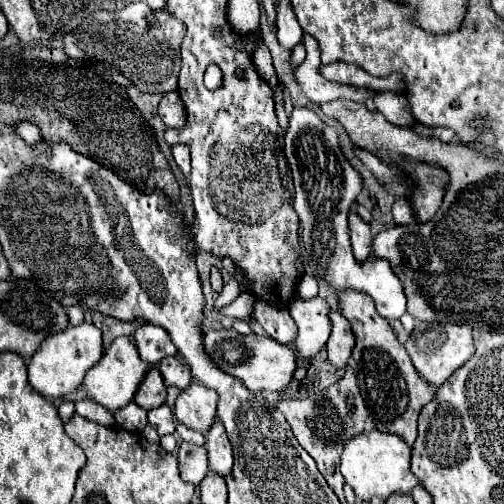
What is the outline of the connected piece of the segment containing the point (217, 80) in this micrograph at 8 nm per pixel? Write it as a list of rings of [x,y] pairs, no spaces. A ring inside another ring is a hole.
[[[209,65],[207,72],[204,74],[204,84],[209,90],[215,90],[215,88],[219,88],[223,84],[223,72],[221,72],[219,66]]]

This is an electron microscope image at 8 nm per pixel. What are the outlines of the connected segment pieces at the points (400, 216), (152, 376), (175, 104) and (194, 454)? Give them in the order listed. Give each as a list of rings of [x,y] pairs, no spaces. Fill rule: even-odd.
[[[397,198],[395,204],[393,204],[393,218],[399,226],[405,226],[405,224],[411,224],[413,222],[413,208],[409,204],[409,200],[403,200],[403,198]]]
[[[151,366],[149,372],[145,374],[145,378],[141,380],[137,392],[135,392],[135,402],[145,408],[145,410],[151,410],[151,408],[157,408],[165,402],[165,396],[167,396],[167,388],[163,384],[163,378],[161,378],[161,372],[157,366]]]
[[[167,92],[163,94],[163,100],[159,102],[159,114],[163,122],[169,128],[183,128],[185,126],[185,106],[181,104],[181,98],[177,92]]]
[[[181,442],[179,452],[177,452],[177,460],[179,460],[179,472],[181,478],[189,484],[199,486],[201,480],[207,476],[209,472],[209,464],[207,464],[207,452],[203,446],[197,444],[189,444],[189,442]]]

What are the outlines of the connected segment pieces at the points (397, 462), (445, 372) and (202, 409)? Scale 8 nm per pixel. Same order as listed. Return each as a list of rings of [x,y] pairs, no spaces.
[[[373,430],[369,434],[359,434],[345,444],[341,474],[361,502],[371,502],[373,498],[387,500],[391,494],[409,494],[419,484],[409,470],[409,458],[411,448],[399,436]]]
[[[415,322],[415,328],[405,342],[405,350],[419,376],[433,388],[439,388],[457,368],[461,368],[475,352],[471,328],[467,324],[433,324],[433,322]]]
[[[191,384],[175,400],[175,418],[189,430],[209,432],[217,418],[217,394],[201,384]]]

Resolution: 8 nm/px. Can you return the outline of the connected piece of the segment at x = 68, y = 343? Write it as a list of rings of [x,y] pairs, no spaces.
[[[79,324],[79,326],[67,326],[65,330],[45,338],[37,352],[33,354],[27,370],[29,370],[29,384],[45,398],[61,398],[71,394],[81,382],[85,372],[99,362],[103,356],[103,342],[101,342],[101,330],[93,324]]]

